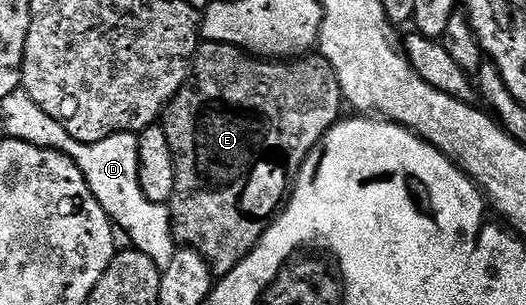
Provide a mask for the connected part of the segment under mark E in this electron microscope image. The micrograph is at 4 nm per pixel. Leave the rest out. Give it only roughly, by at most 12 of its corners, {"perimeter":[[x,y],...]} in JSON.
{"perimeter":[[201,41],[172,238],[234,272],[341,121],[322,56]]}

